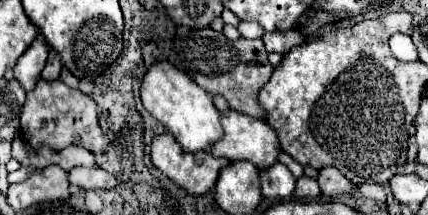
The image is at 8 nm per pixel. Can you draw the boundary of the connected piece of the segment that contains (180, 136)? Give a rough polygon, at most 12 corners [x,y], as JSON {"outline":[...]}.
{"outline":[[169,61],[141,79],[143,107],[189,153],[223,135],[211,95]]}

